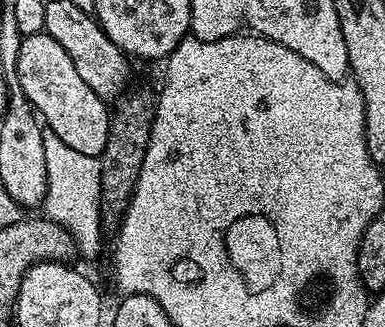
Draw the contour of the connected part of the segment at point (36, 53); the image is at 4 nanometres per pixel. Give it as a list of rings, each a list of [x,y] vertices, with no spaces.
[[[45,33],[37,34],[27,34],[20,45],[18,58],[20,87],[24,89],[31,107],[44,120],[45,126],[52,133],[56,133],[56,137],[60,137],[60,141],[64,141],[68,149],[76,149],[76,153],[85,155],[101,156],[108,141],[110,128],[111,108],[107,100],[101,99],[80,78],[76,65],[72,65],[72,57],[64,53],[60,41]]]

